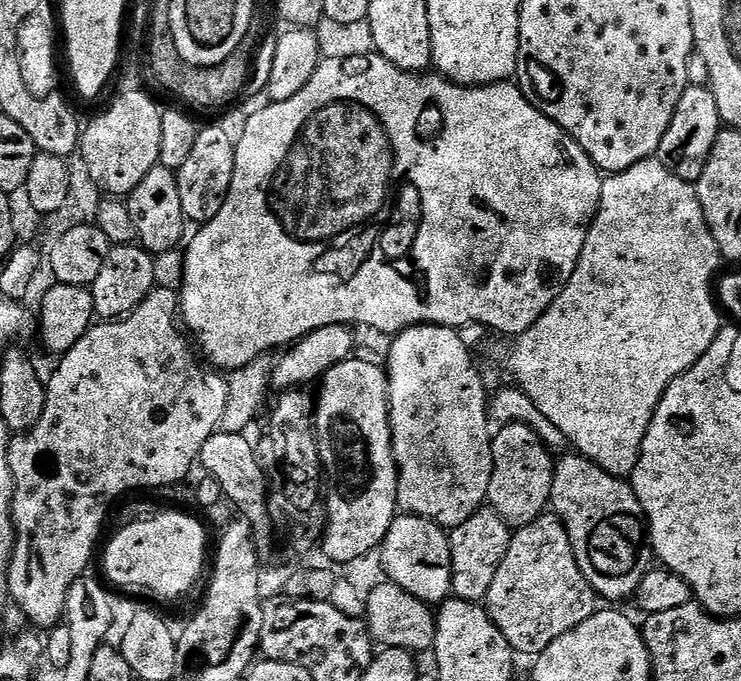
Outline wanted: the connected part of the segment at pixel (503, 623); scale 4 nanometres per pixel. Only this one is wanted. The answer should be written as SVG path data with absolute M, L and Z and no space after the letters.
M555 514L539 516L534 522L521 524L512 532L512 540L508 544L506 554L498 566L498 574L490 586L486 597L486 607L489 616L498 626L498 630L506 638L506 642L513 653L529 658L540 655L554 638L562 638L566 630L574 630L586 618L590 618L598 611L598 597L596 592L586 582L578 562L574 558L574 550L570 546L568 531Z

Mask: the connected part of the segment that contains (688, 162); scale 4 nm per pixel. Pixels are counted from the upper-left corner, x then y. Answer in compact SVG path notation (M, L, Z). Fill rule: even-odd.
M689 86L678 102L678 110L666 130L660 143L658 159L678 178L689 182L699 180L704 173L708 156L712 153L714 142L722 130L722 121L718 114L718 102L714 102L712 89L707 86Z

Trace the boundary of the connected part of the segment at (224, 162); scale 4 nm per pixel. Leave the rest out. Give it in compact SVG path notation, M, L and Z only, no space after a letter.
M210 126L206 129L203 127L197 133L190 156L176 172L185 219L191 223L194 221L198 222L197 224L205 224L221 212L232 186L235 166L236 148L233 136L220 126Z

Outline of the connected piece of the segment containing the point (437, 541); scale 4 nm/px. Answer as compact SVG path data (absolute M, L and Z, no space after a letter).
M411 514L397 515L392 521L382 545L387 579L402 586L414 598L429 606L439 606L453 595L452 548L448 544L449 533L433 520Z

